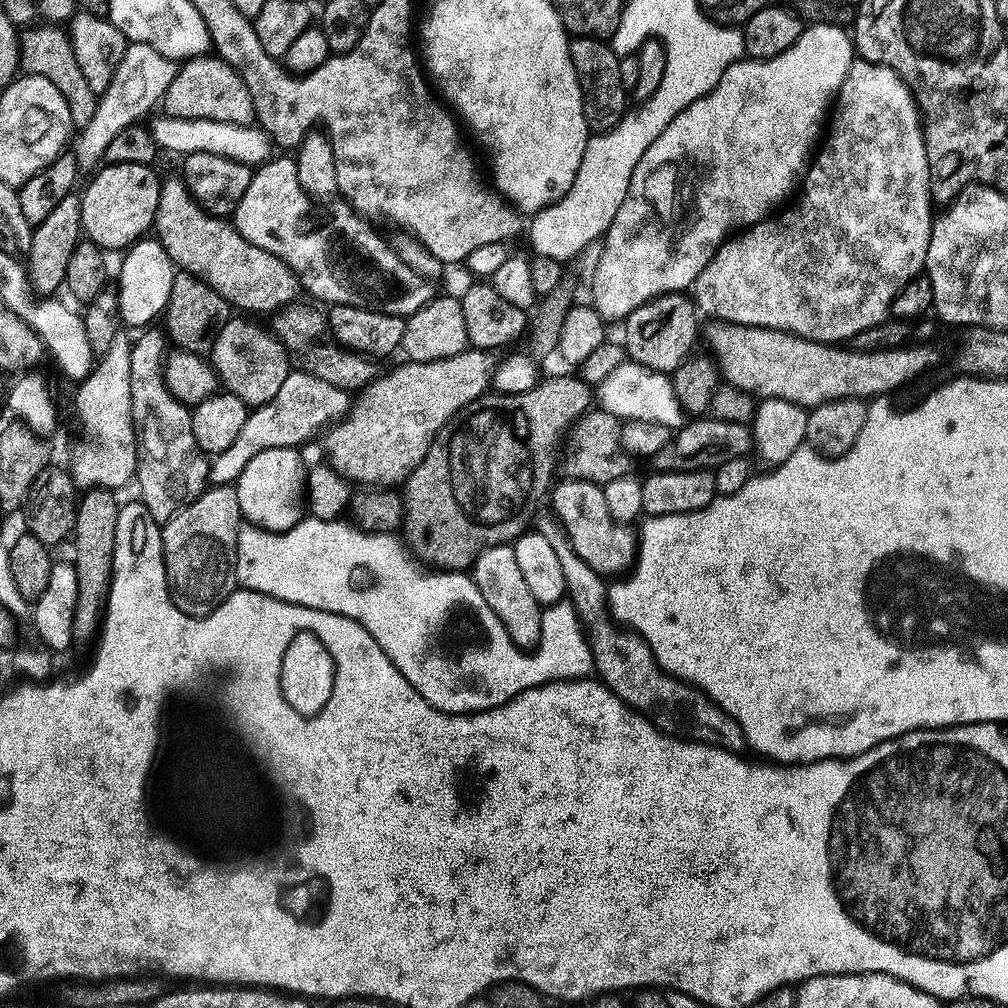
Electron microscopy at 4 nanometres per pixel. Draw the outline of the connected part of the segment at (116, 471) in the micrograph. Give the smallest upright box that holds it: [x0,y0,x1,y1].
[71,332,139,492]

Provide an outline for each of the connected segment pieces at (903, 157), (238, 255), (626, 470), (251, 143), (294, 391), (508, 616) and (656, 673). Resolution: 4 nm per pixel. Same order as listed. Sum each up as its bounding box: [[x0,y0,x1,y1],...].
[[692,59,936,346],[155,179,302,314],[562,410,636,486],[150,116,274,168],[209,370,352,487],[472,545,542,650],[591,630,747,752]]

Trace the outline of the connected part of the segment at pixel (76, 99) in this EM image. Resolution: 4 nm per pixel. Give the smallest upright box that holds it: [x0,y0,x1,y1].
[20,27,99,130]

